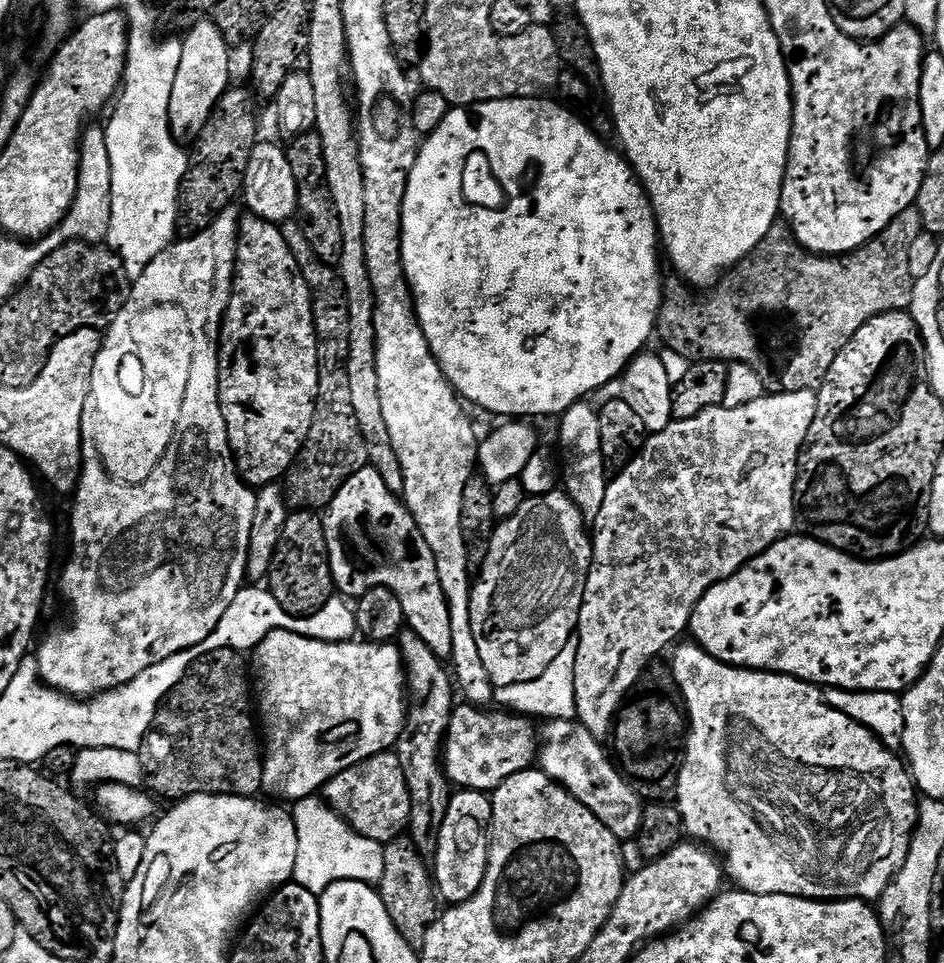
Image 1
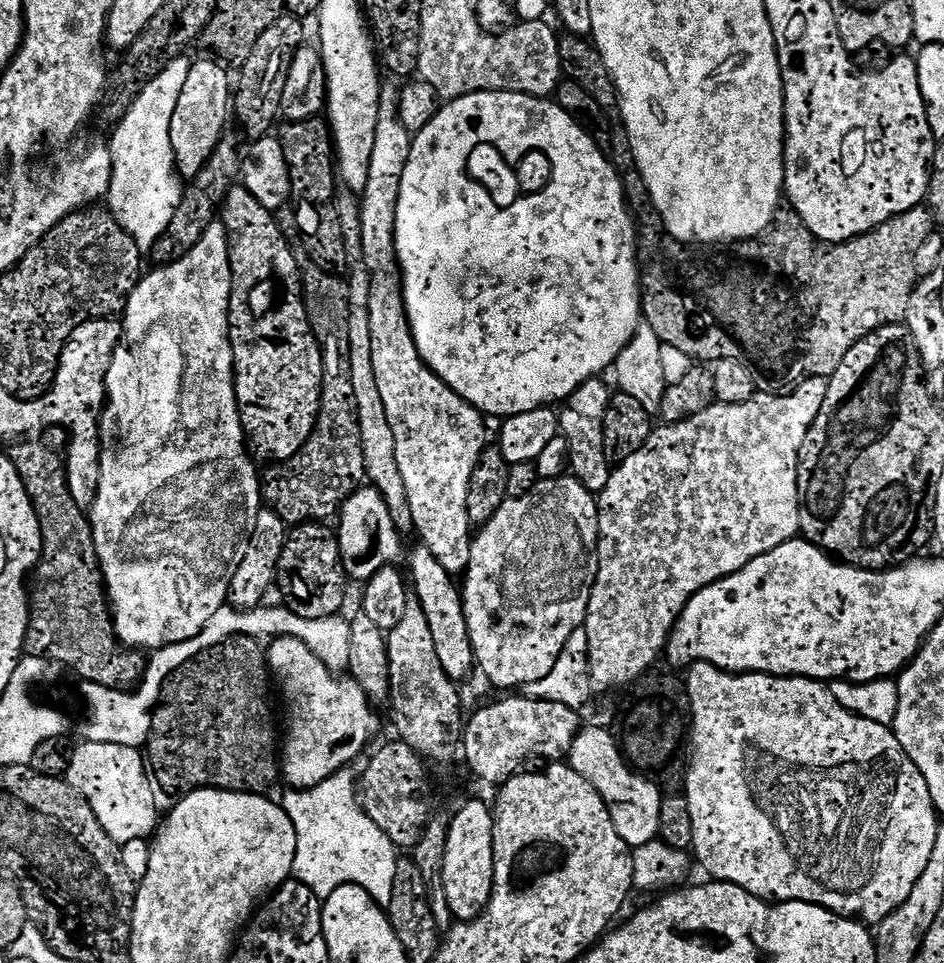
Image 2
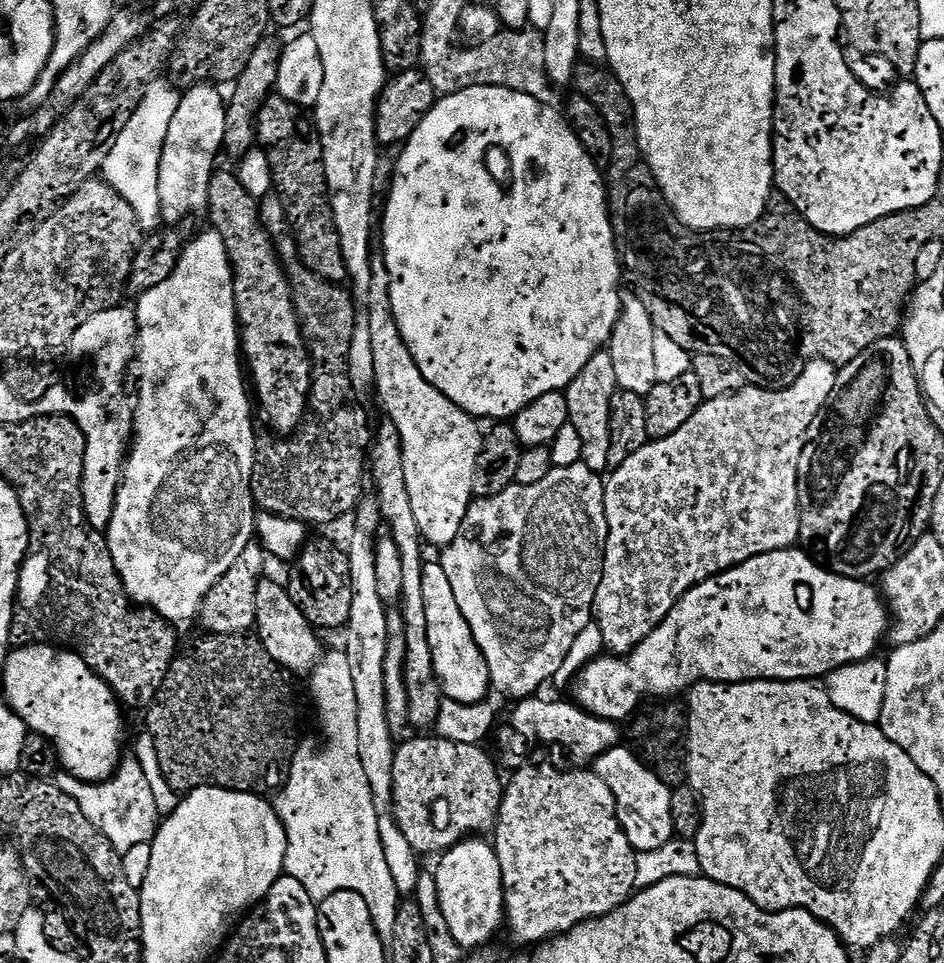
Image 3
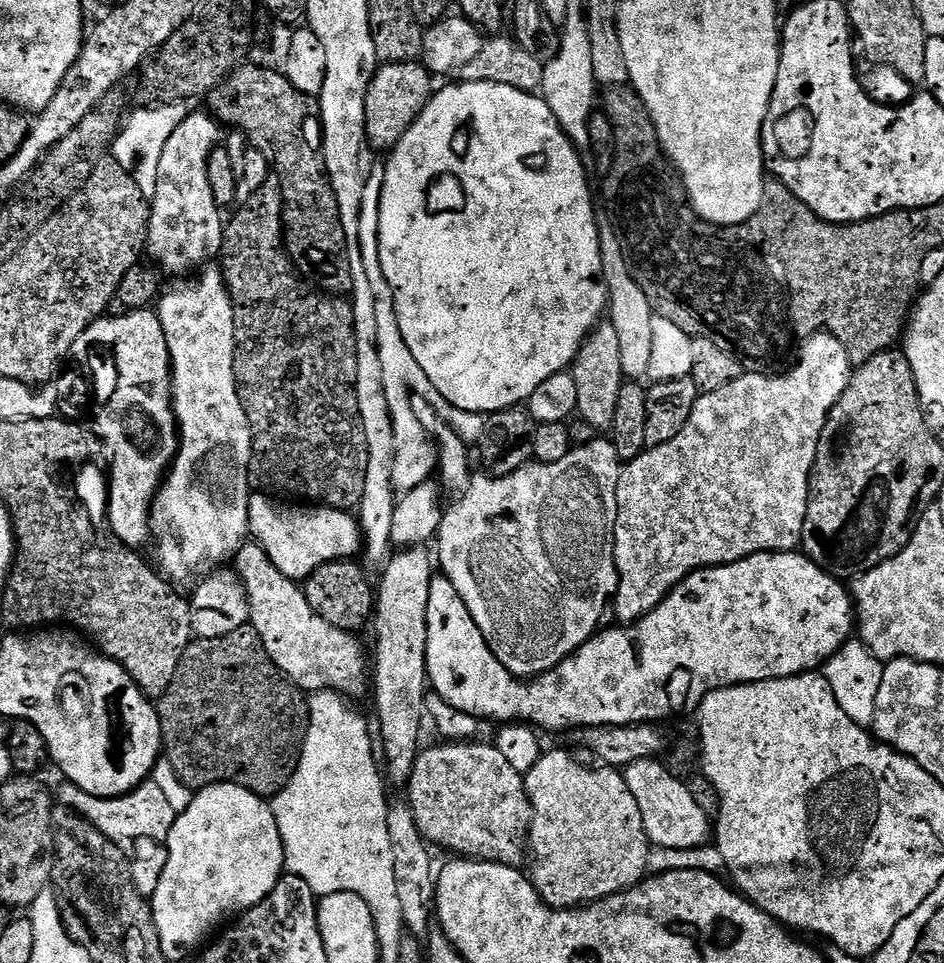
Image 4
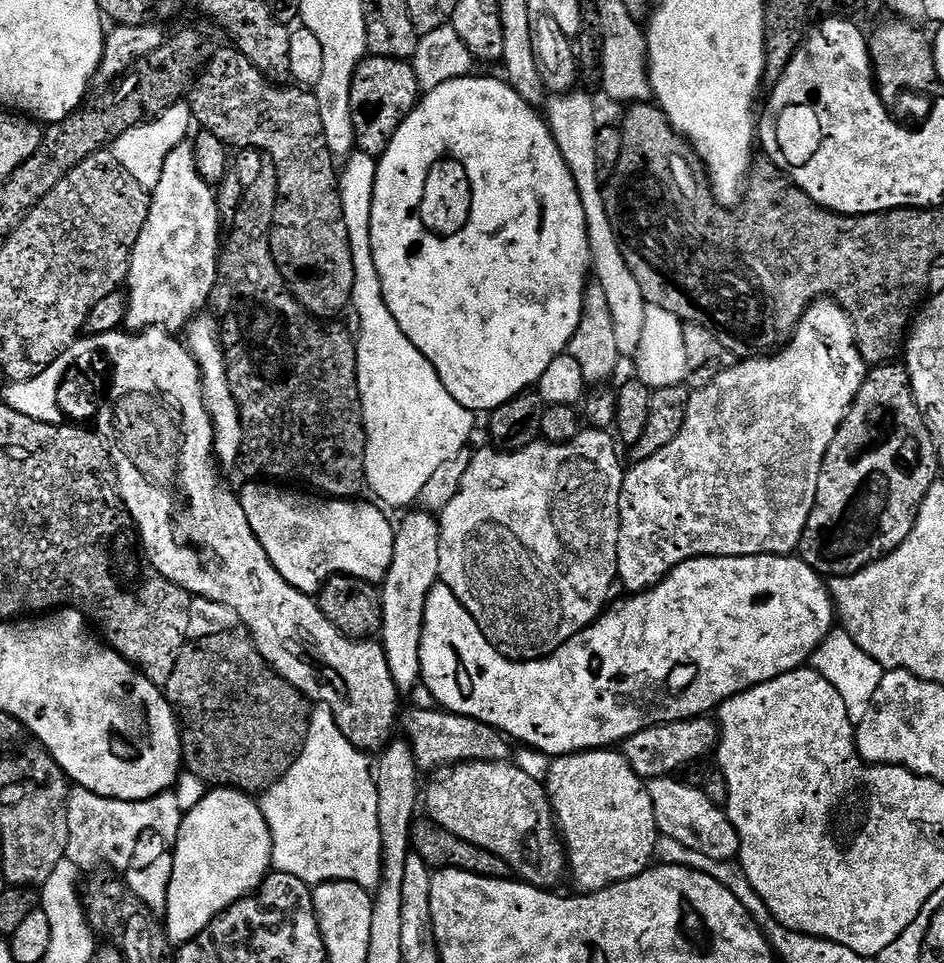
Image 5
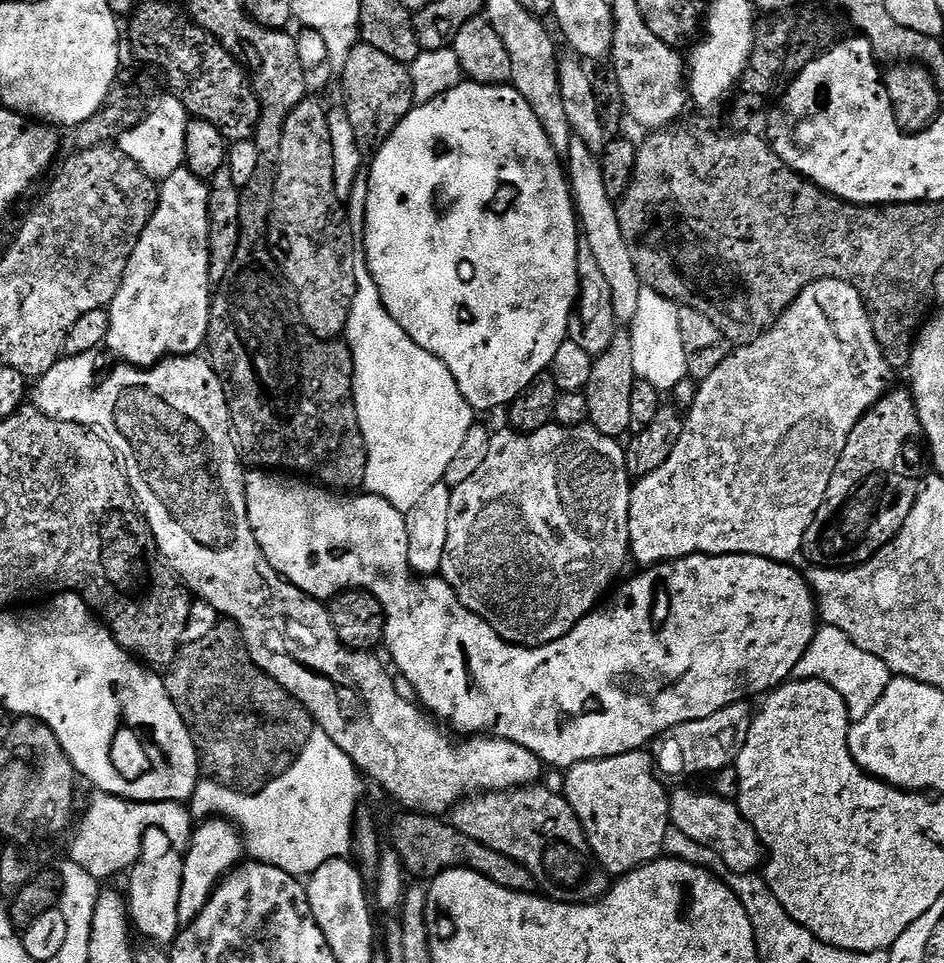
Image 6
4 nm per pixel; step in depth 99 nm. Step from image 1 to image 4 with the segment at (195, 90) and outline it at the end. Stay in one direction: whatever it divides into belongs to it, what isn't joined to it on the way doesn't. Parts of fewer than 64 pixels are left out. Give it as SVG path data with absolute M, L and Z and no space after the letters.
M204 110L189 111L178 130L170 134L170 142L162 150L162 162L158 162L158 186L150 200L152 217L148 219L146 252L156 259L155 267L161 273L176 276L172 278L183 277L191 273L191 268L199 269L215 261L220 254L226 220L220 217L221 205L216 203L214 190L210 190L210 178L206 178L210 154L222 140L220 131L215 116Z

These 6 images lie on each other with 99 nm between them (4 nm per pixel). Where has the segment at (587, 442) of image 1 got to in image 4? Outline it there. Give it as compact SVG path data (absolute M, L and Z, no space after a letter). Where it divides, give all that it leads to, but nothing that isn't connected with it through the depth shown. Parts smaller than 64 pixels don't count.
M601 319L600 323L589 332L583 346L578 350L576 359L570 369L574 383L578 385L579 419L582 419L597 430L611 429L614 422L614 410L618 407L618 390L626 382L622 370L622 349L618 330L614 330L611 319Z

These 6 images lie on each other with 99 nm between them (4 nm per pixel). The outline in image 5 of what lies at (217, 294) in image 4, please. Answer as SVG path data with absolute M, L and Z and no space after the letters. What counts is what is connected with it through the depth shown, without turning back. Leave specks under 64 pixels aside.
M201 314L188 325L186 329L186 347L198 362L200 373L204 375L204 401L214 426L216 443L214 456L221 464L235 465L240 459L242 446L242 426L240 425L240 411L236 405L234 394L230 390L228 371L224 361L224 345L220 342L220 326L212 314Z

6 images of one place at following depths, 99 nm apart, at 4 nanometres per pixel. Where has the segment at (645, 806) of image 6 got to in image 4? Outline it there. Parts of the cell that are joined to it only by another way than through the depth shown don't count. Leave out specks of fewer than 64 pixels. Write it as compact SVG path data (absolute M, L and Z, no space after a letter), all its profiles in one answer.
M545 751L540 761L532 770L524 776L524 789L528 795L530 805L530 823L528 825L528 834L526 837L527 847L530 849L530 856L536 859L536 865L530 871L530 879L536 893L544 899L544 902L551 908L579 908L587 906L594 900L601 900L607 896L613 896L619 892L625 892L628 888L639 884L645 879L648 872L648 849L650 841L646 830L642 826L642 812L638 810L638 802L634 802L634 794L630 794L630 788L626 786L623 771L607 766L595 766L596 768L587 768L584 764L579 764L568 752L550 752Z

